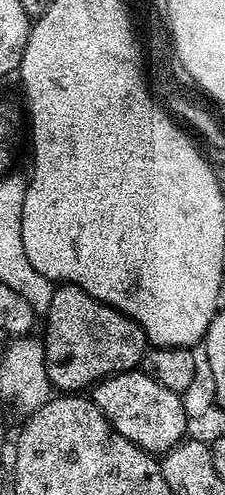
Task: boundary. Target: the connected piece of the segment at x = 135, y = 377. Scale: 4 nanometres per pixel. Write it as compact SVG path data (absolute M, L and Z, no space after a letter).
M120 372L99 380L91 389L91 399L94 406L105 415L107 422L111 422L111 426L115 426L123 438L135 442L135 446L144 452L164 454L186 439L187 417L180 395L167 390L167 386L159 386L159 382L155 382L155 378L146 372Z

